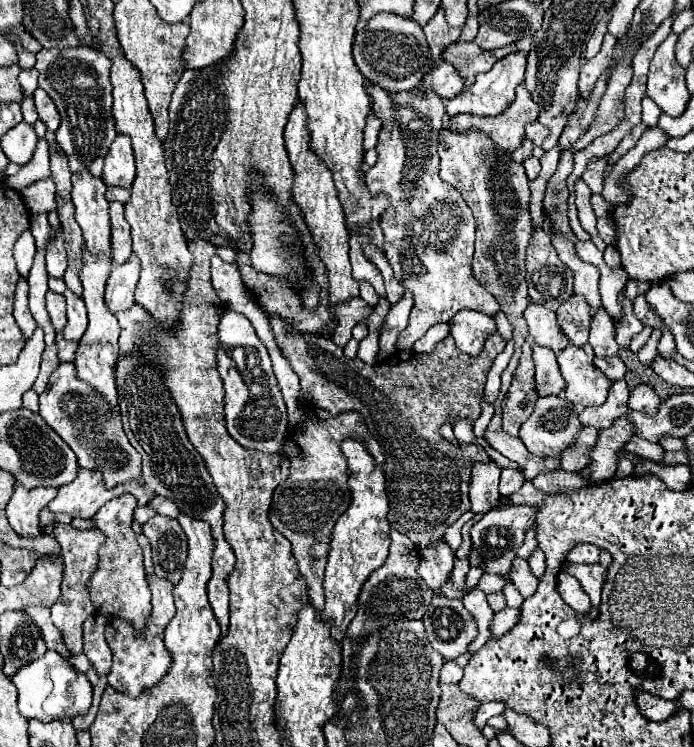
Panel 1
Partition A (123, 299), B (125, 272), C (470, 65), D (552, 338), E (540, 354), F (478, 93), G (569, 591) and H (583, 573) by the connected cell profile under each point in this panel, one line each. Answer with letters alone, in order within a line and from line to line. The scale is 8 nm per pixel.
A B
C
D
E
F
G
H

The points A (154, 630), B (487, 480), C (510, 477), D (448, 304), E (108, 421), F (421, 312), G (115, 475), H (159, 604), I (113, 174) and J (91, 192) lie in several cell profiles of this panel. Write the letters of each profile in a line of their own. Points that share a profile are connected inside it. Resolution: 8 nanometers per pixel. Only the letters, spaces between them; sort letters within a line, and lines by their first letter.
A H
B
C
D F
E G
I
J

